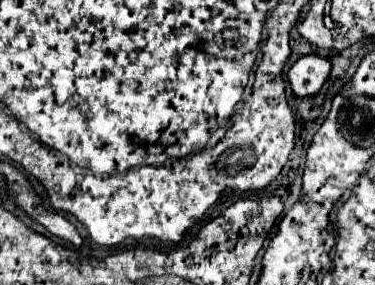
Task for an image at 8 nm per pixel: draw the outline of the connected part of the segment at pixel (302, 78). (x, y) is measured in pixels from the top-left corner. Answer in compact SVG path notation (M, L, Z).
M316 54L302 56L288 72L288 80L296 96L316 96L330 76L330 60L320 58Z

